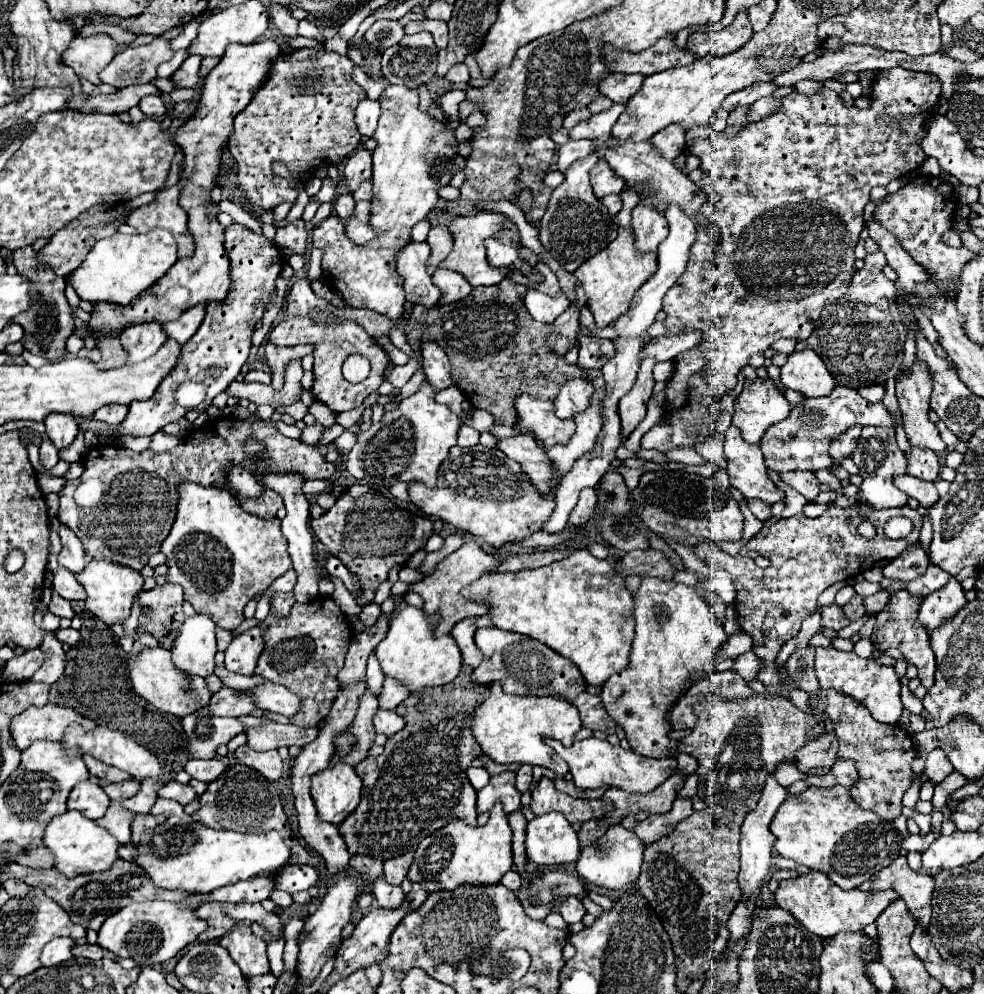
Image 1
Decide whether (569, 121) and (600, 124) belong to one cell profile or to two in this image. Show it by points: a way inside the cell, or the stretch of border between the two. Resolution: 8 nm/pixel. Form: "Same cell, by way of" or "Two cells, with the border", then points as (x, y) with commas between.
Two cells, with the border (569, 131), (572, 128), (574, 128), (576, 124), (580, 124), (580, 122), (589, 120), (591, 116)

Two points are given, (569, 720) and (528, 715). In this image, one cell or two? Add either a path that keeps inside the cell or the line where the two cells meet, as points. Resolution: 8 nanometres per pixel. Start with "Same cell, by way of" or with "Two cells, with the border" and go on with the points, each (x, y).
Same cell, by way of (549, 722)

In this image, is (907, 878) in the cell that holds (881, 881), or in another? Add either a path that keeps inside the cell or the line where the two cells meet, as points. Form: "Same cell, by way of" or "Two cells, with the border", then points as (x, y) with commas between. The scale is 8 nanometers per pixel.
Same cell, by way of (894, 877)

